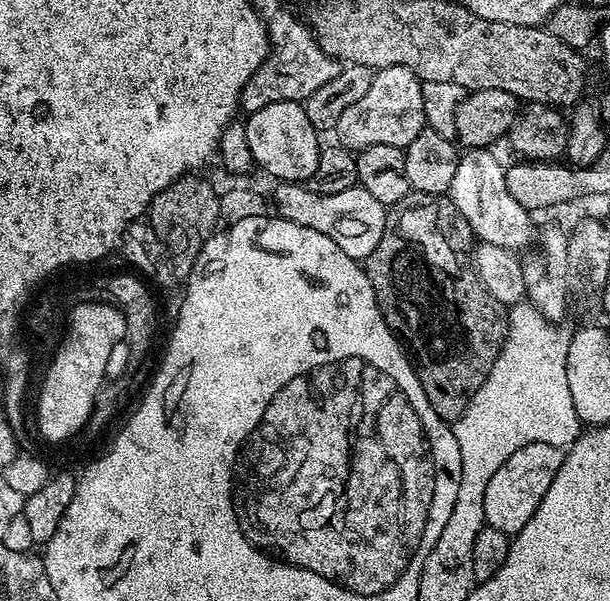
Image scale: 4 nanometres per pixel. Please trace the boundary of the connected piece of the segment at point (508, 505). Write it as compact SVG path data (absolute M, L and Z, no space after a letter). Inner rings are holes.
M533 443L519 448L493 473L485 487L485 523L502 533L514 535L532 518L545 491L566 457L562 446Z

